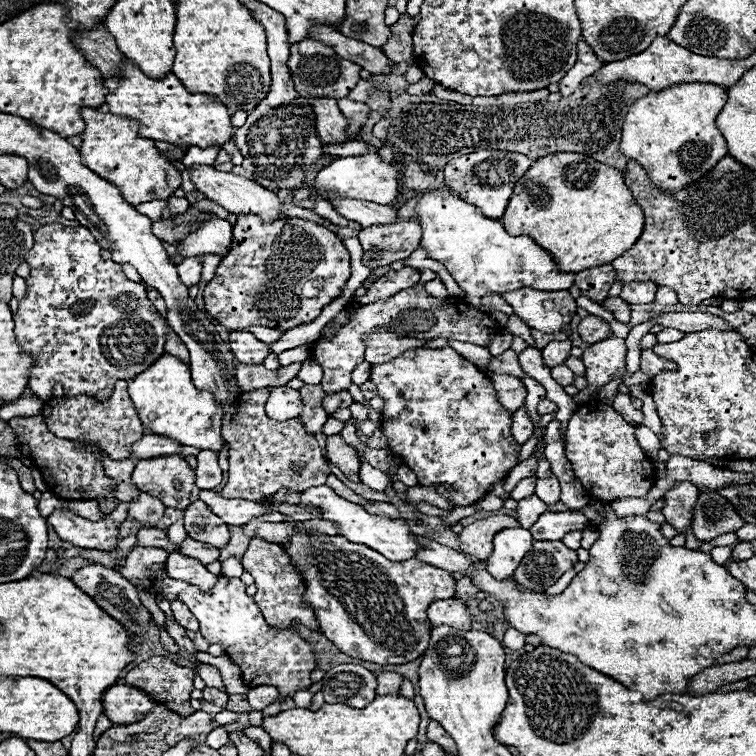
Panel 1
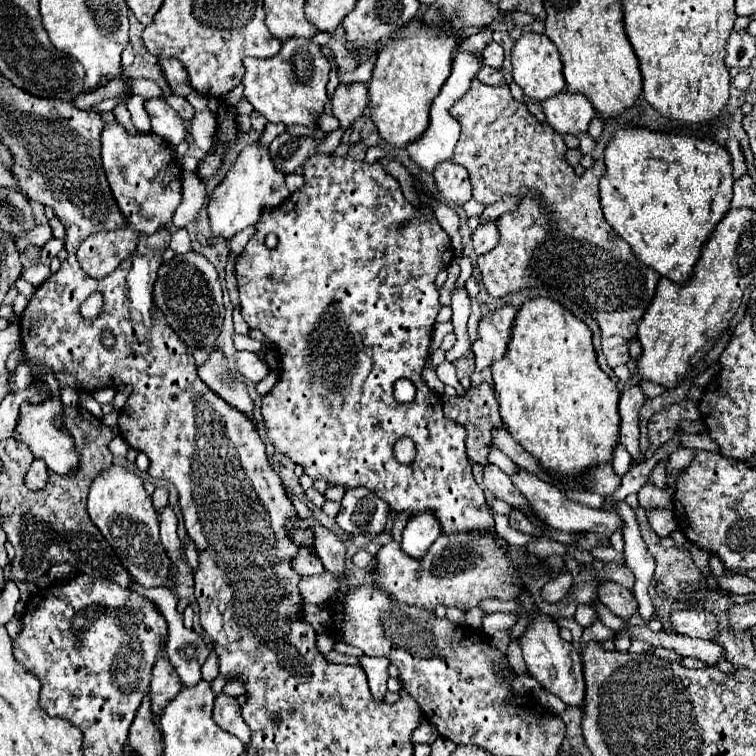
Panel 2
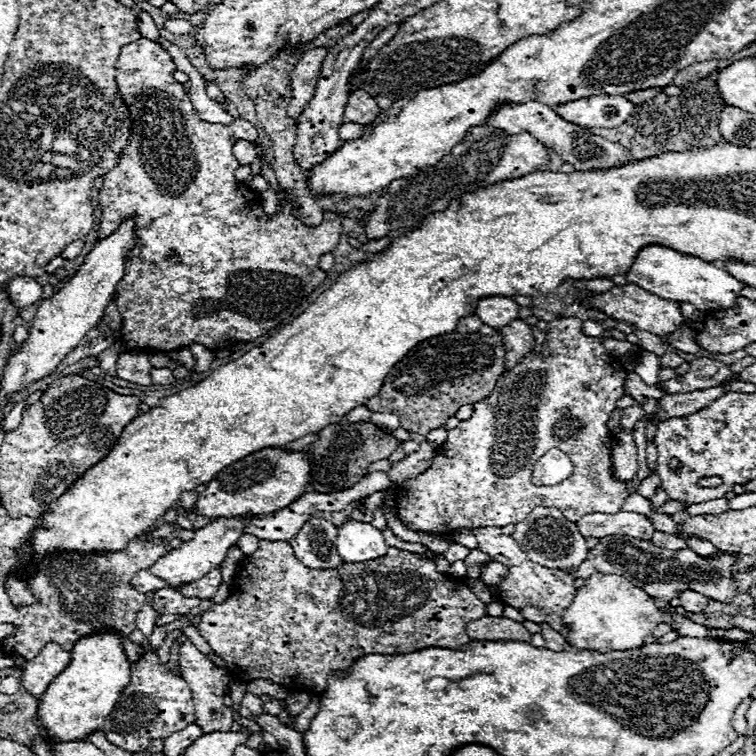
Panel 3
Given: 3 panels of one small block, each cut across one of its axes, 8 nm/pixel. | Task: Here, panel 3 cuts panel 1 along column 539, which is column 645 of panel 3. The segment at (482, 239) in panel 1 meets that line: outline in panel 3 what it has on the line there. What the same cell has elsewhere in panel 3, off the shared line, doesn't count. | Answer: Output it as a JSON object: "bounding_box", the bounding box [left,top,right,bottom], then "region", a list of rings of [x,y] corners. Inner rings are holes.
{"bounding_box":[626,244,744,312],"region":[[[648,244],[638,252],[632,268],[626,272],[626,280],[638,284],[644,290],[654,292],[656,296],[662,296],[664,300],[688,302],[702,312],[730,308],[732,304],[736,304],[736,298],[740,296],[740,288],[744,286],[720,266],[714,266],[706,260],[658,244]]]}

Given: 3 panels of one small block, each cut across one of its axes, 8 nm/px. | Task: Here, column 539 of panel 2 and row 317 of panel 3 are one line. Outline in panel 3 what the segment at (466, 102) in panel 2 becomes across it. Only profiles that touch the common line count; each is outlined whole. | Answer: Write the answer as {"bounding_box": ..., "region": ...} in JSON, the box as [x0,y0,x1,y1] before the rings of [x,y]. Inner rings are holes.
{"bounding_box":[96,38,344,352],"region":[[[140,38],[132,44],[126,44],[120,50],[120,58],[118,58],[118,64],[116,64],[116,84],[118,84],[118,94],[124,100],[124,104],[126,104],[126,108],[132,116],[132,132],[130,132],[128,146],[122,150],[118,166],[102,176],[104,182],[102,182],[102,190],[98,192],[98,204],[100,204],[100,210],[102,210],[102,216],[100,216],[96,238],[98,240],[108,238],[112,232],[118,230],[118,226],[128,216],[132,216],[136,220],[136,246],[126,254],[124,278],[118,282],[118,288],[114,288],[114,302],[116,302],[116,308],[122,316],[120,336],[126,338],[126,340],[120,340],[124,344],[124,348],[128,348],[128,350],[138,348],[138,350],[148,350],[148,352],[172,352],[172,350],[178,350],[178,348],[186,348],[186,344],[198,342],[198,344],[204,344],[208,350],[222,350],[222,348],[228,348],[228,346],[232,346],[240,340],[254,340],[258,336],[264,336],[274,326],[280,326],[284,322],[284,318],[288,318],[304,302],[304,298],[326,280],[326,272],[318,268],[318,260],[320,260],[322,254],[332,252],[336,248],[336,244],[340,240],[340,220],[342,220],[344,214],[324,210],[322,212],[324,218],[322,218],[320,226],[306,226],[306,224],[300,222],[300,218],[292,216],[292,202],[290,200],[282,200],[282,210],[276,212],[274,216],[264,214],[260,194],[256,194],[256,190],[250,190],[246,184],[236,180],[238,162],[232,156],[234,142],[238,142],[238,140],[256,142],[260,138],[258,128],[254,124],[250,124],[248,120],[242,120],[242,118],[236,118],[228,126],[204,122],[198,116],[198,112],[194,110],[194,106],[190,102],[190,94],[184,90],[182,84],[178,84],[174,80],[174,76],[172,76],[174,70],[176,70],[176,66],[174,66],[172,58],[152,40]]]}

